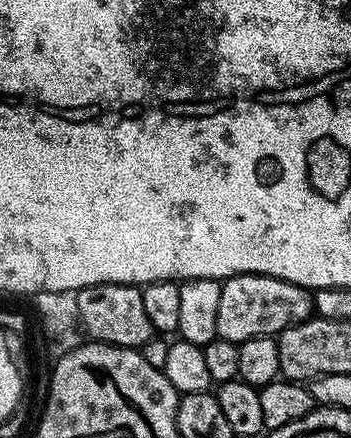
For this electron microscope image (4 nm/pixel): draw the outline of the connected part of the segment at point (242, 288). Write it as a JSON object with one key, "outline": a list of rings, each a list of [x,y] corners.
{"outline":[[[245,273],[239,277],[225,278],[222,281],[220,312],[216,315],[216,327],[219,337],[241,343],[253,337],[273,337],[285,329],[309,321],[313,316],[315,316],[314,293],[311,290],[275,277],[262,277],[259,273]]]}

